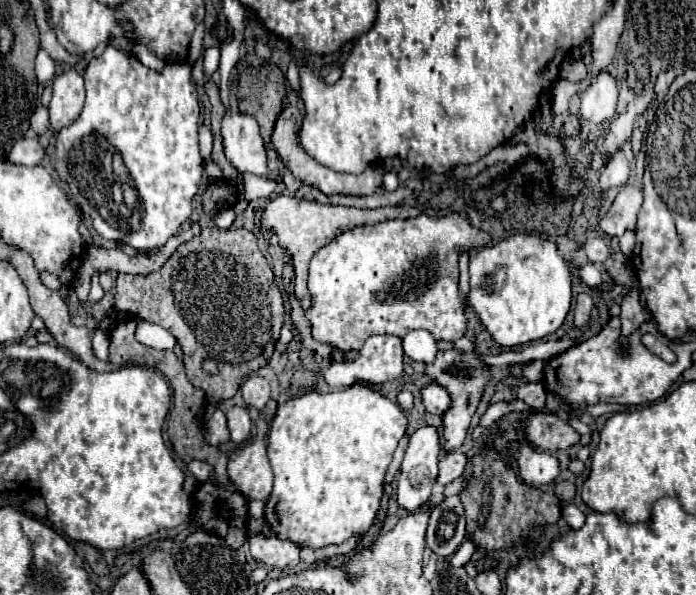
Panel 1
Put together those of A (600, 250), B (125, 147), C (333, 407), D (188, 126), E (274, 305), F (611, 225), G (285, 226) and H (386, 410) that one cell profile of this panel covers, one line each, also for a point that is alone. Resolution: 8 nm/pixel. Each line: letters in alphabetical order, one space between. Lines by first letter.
A
B D
C H
E
F
G

